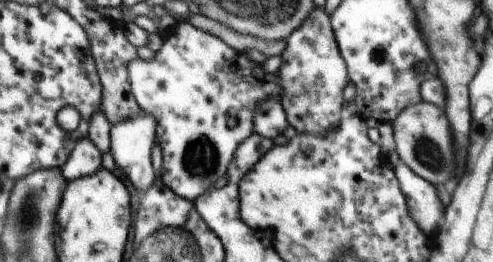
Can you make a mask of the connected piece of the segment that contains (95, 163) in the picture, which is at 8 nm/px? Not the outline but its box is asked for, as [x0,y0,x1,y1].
[60,139,102,182]

